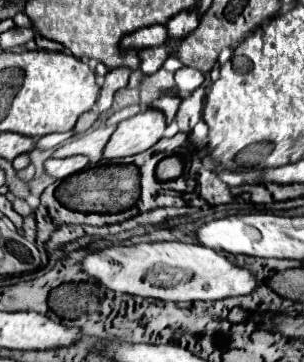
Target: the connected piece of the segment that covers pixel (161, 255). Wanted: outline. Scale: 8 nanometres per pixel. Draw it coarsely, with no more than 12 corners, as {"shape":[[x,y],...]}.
{"shape":[[185,242],[111,246],[83,270],[167,302],[257,288],[251,270]]}

